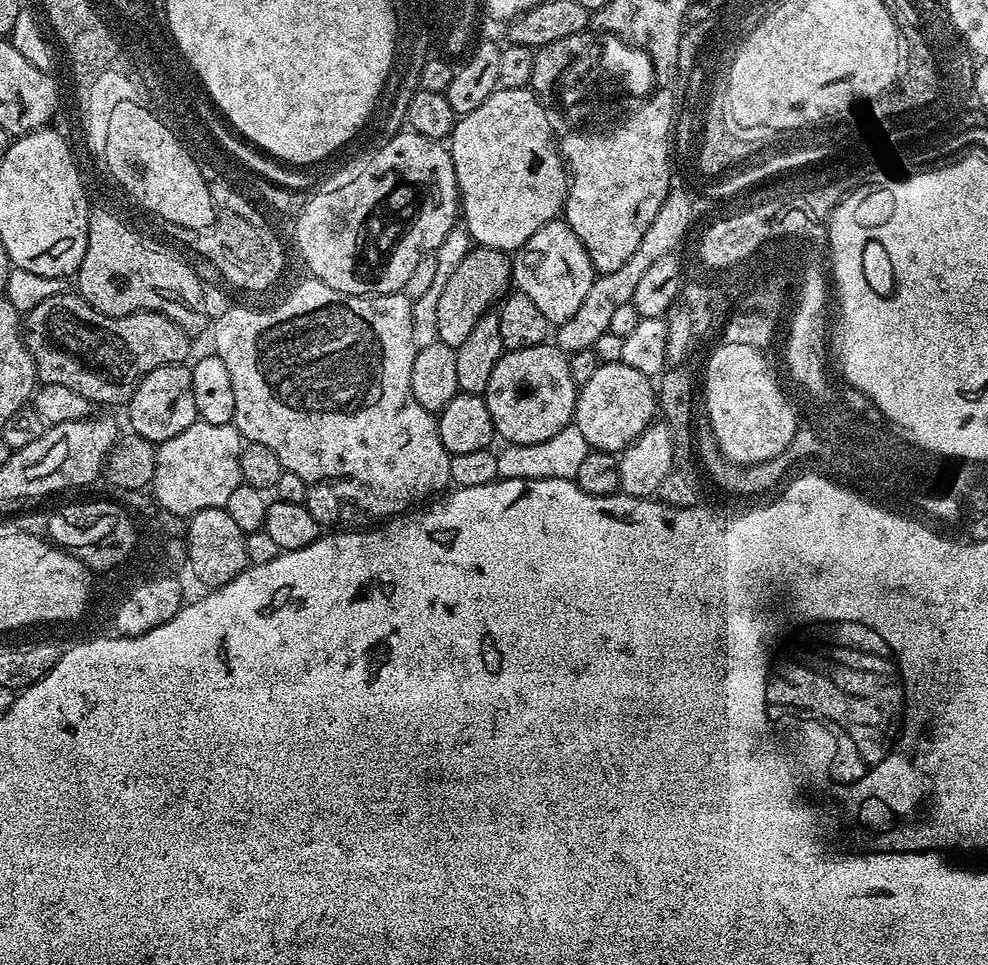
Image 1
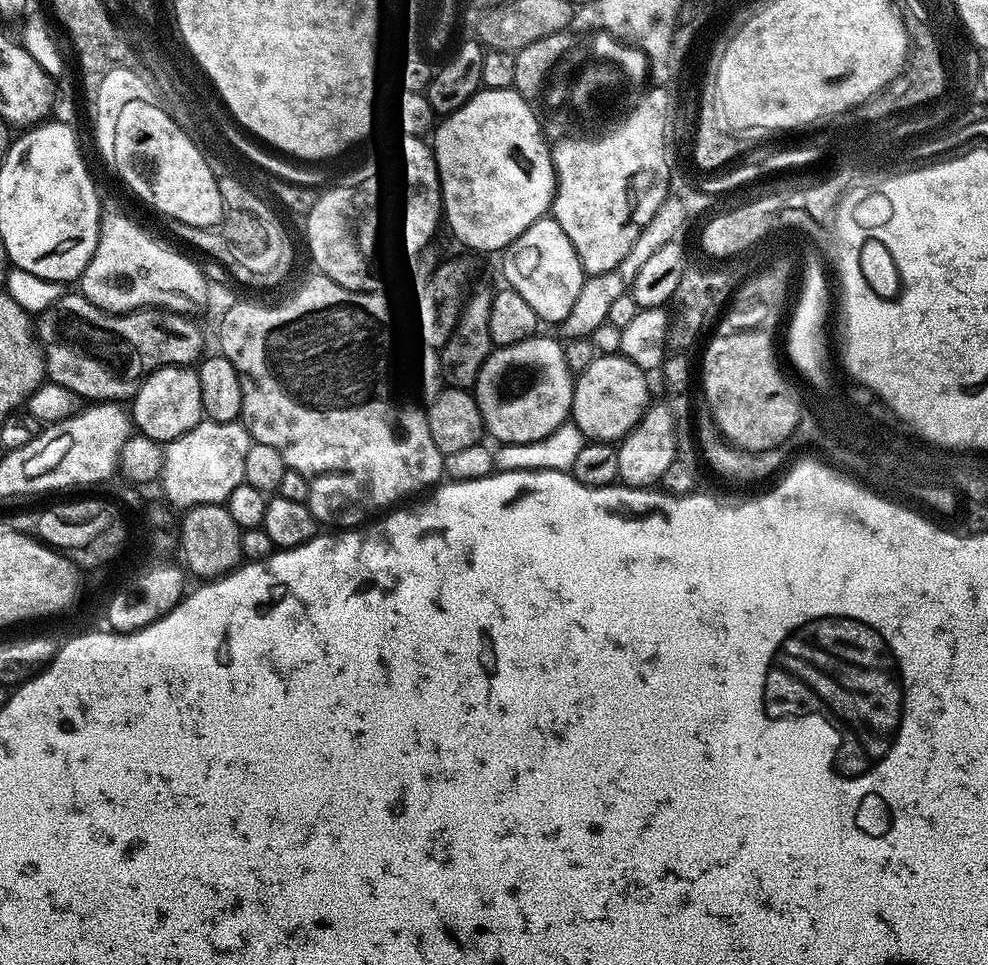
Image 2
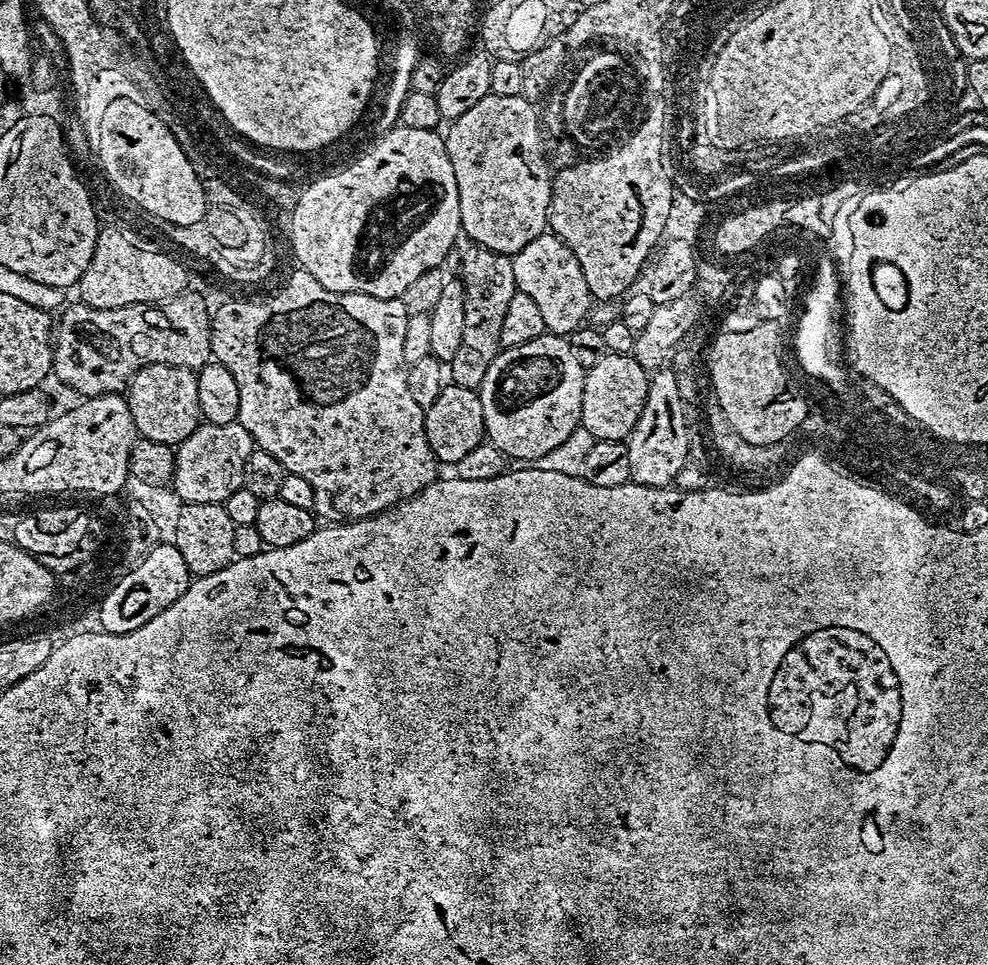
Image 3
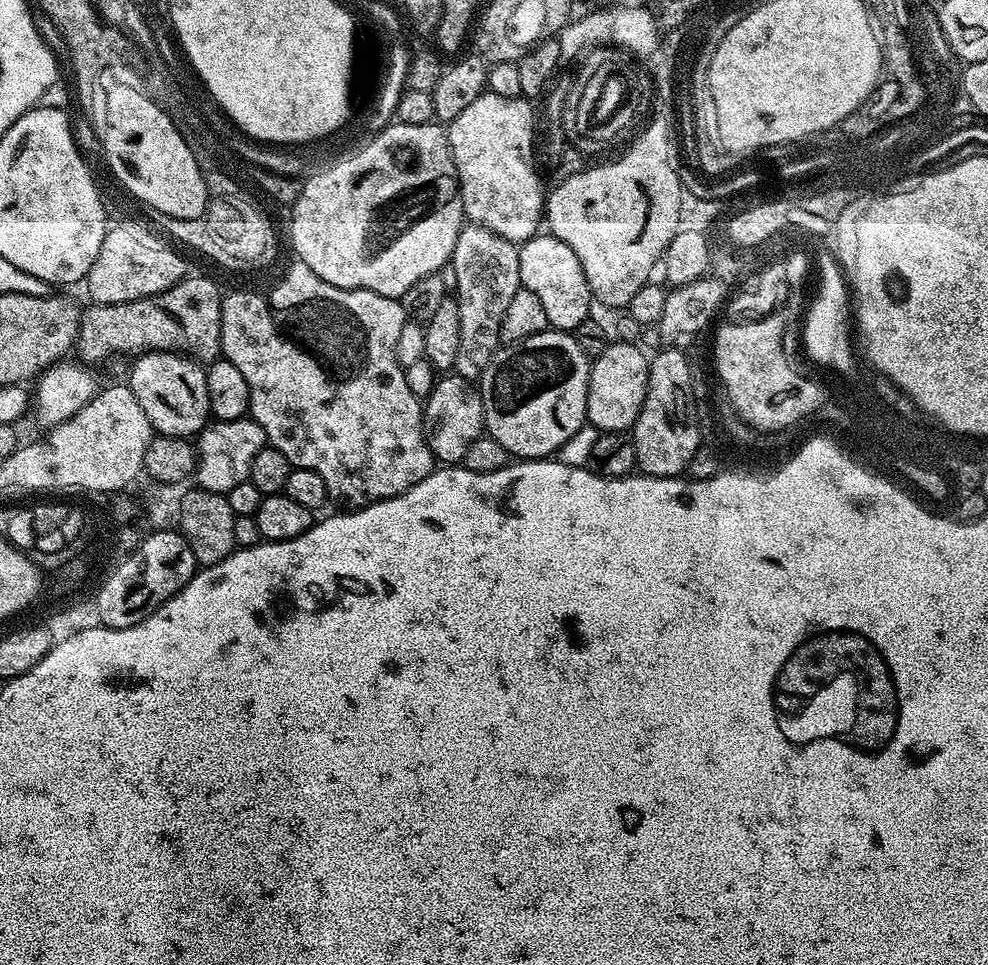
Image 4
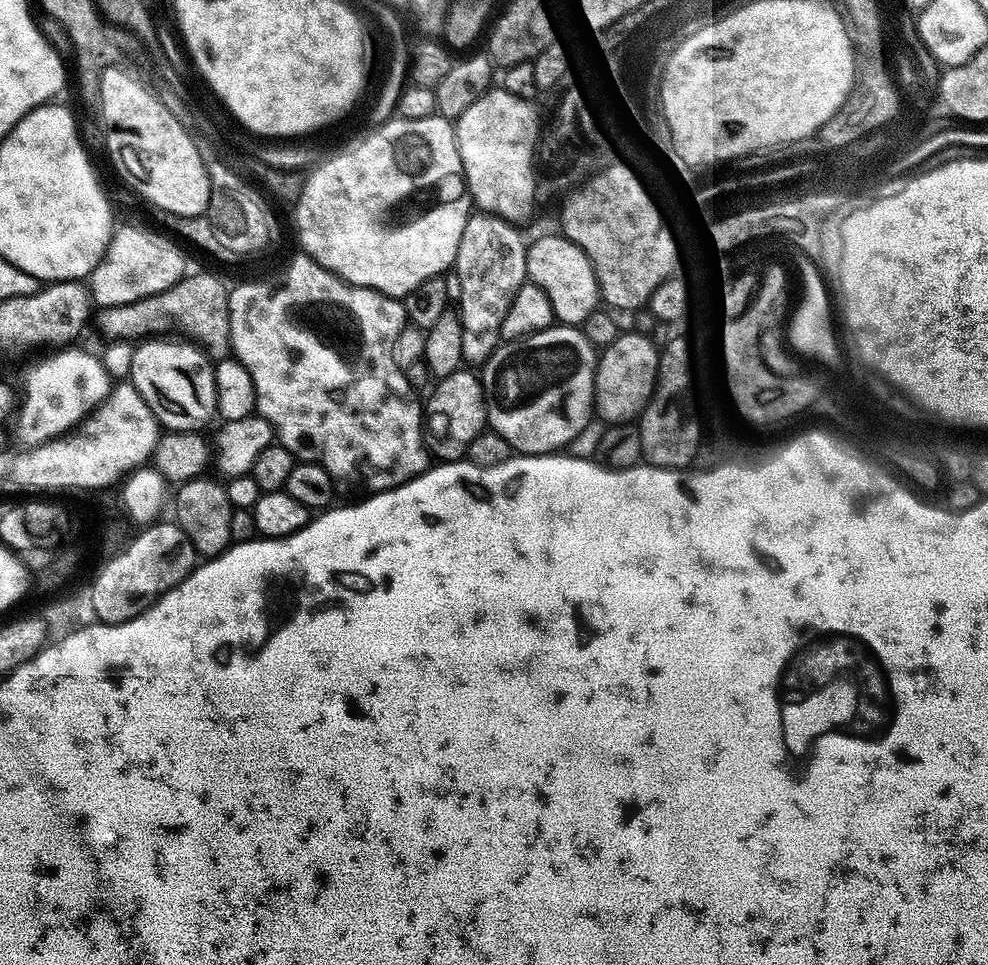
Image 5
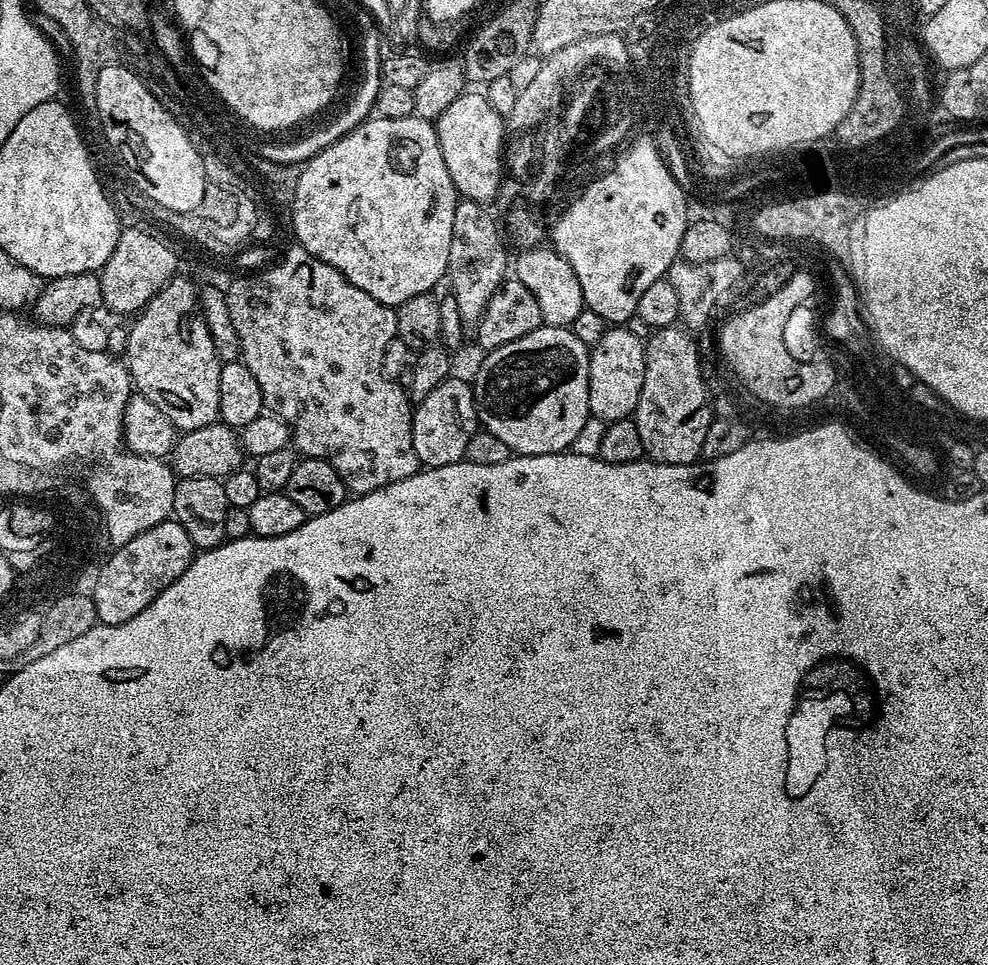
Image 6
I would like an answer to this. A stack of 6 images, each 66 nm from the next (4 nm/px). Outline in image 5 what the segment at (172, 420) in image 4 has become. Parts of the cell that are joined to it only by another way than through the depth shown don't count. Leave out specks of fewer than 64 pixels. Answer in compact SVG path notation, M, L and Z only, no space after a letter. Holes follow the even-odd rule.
M144 338L135 345L132 352L132 376L130 383L136 387L138 394L150 406L165 429L174 432L194 432L204 430L211 422L216 411L216 370L213 361L208 359L208 353L199 344L188 338L182 340L160 340L164 338Z

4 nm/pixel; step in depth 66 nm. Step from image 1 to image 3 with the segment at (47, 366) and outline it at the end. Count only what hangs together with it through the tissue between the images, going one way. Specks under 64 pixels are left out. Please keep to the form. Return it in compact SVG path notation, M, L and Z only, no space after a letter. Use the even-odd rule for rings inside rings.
M64 311L59 313L54 328L52 371L55 379L60 379L66 387L77 392L77 397L123 393L140 370L132 368L132 364L124 364L124 360L112 360L112 356L108 356L108 352L104 352L104 348L100 348L92 336L88 336L88 328L84 328L84 320L80 320L80 316L67 316Z

